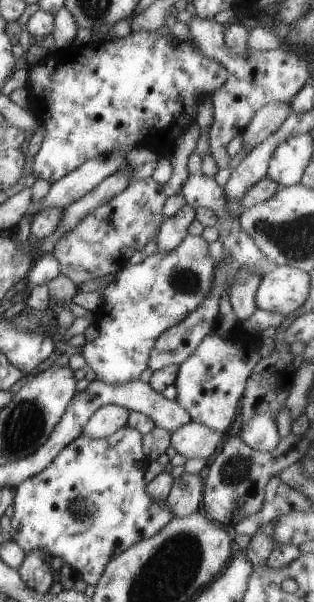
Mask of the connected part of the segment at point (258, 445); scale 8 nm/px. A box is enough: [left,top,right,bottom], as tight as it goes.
[237,414,280,453]

